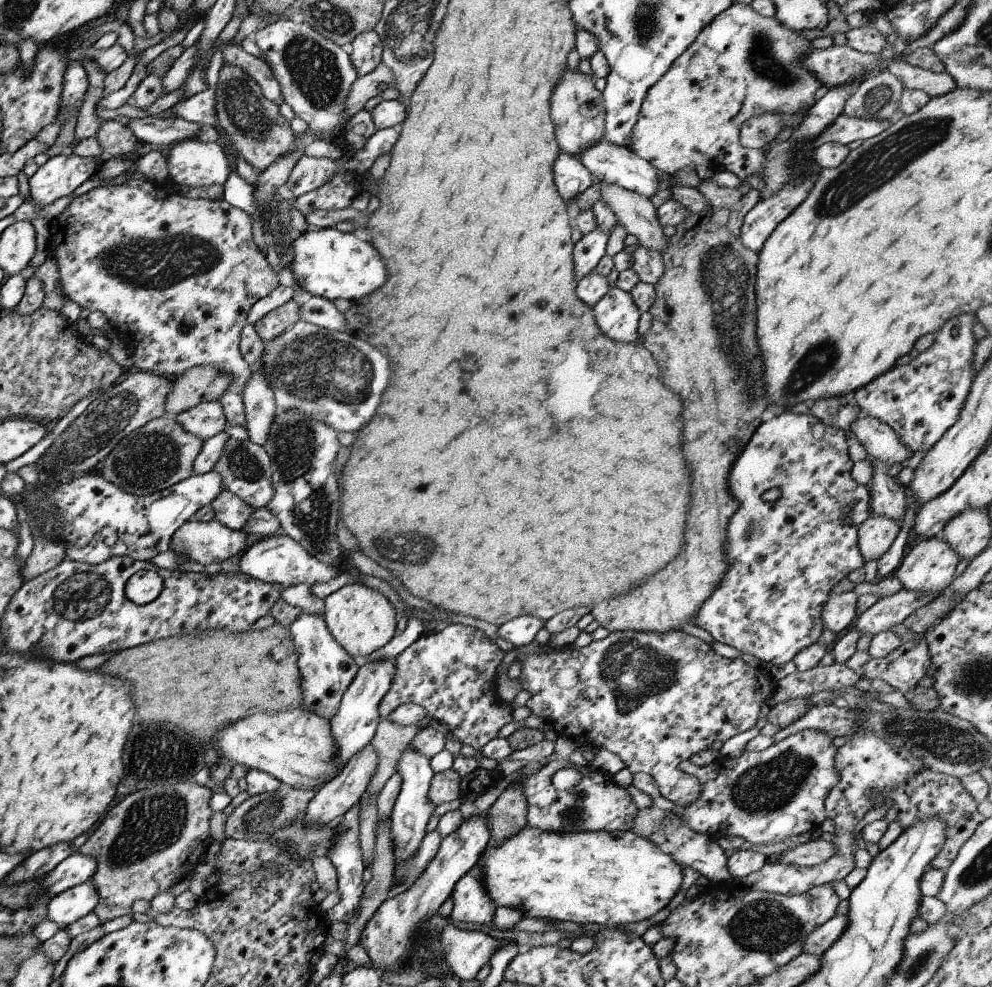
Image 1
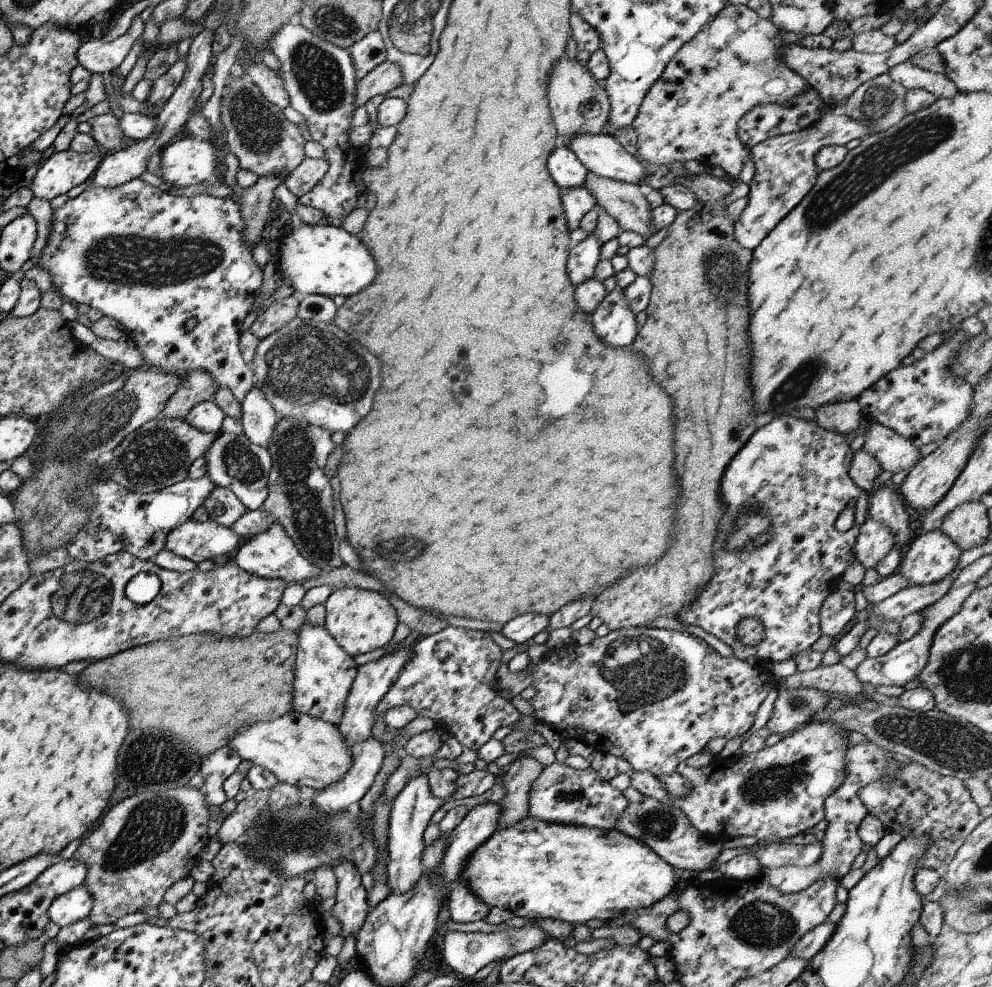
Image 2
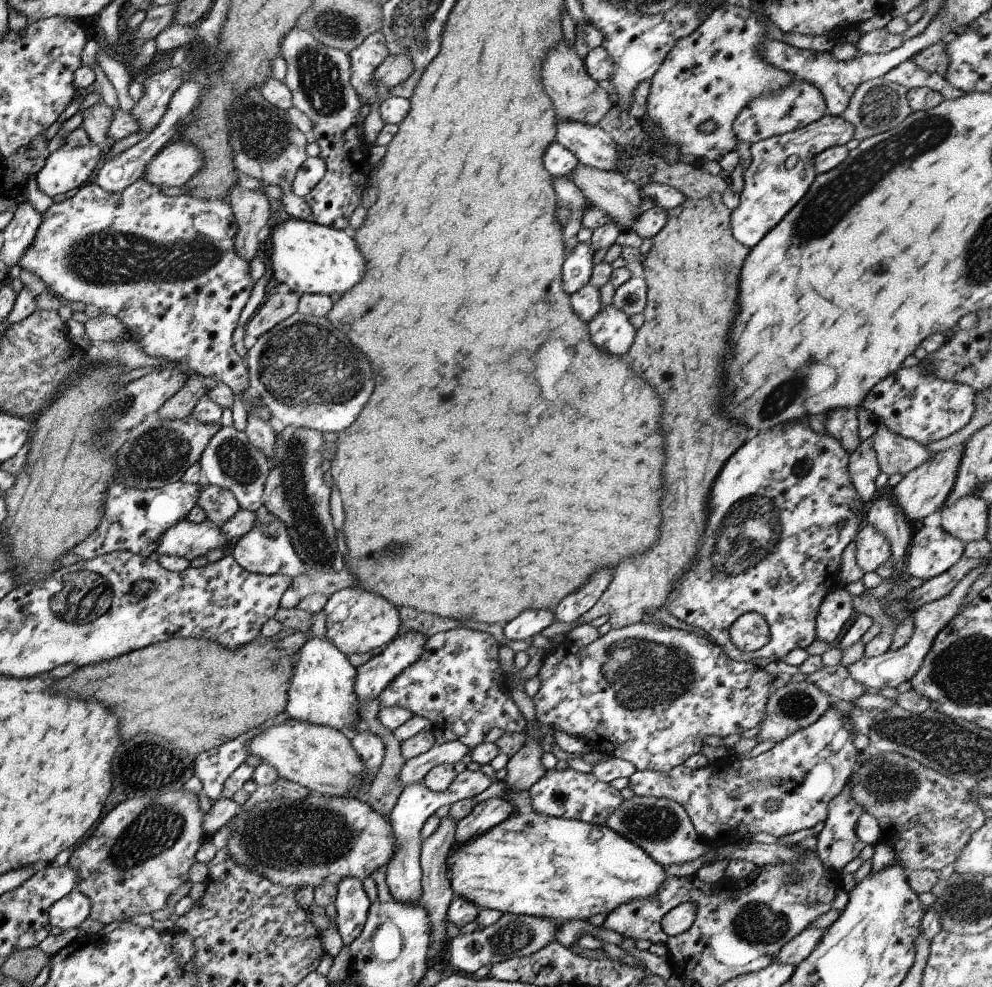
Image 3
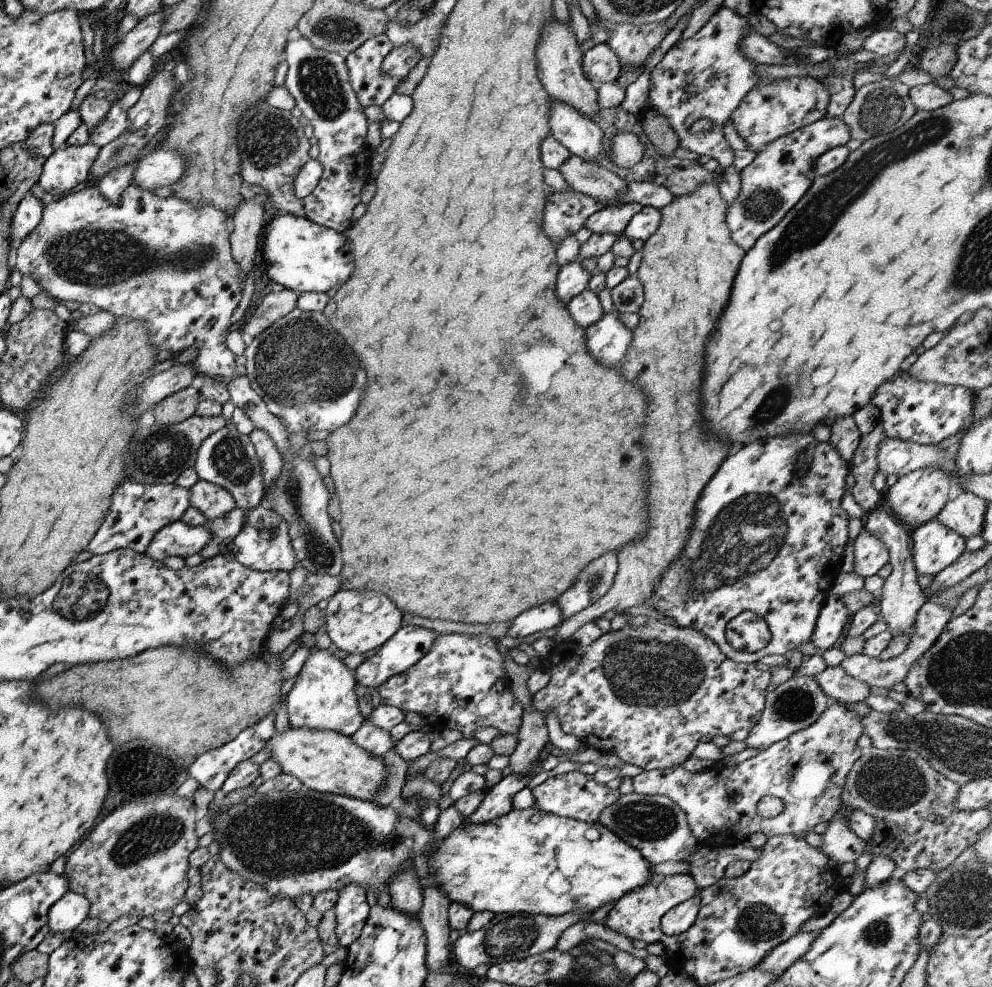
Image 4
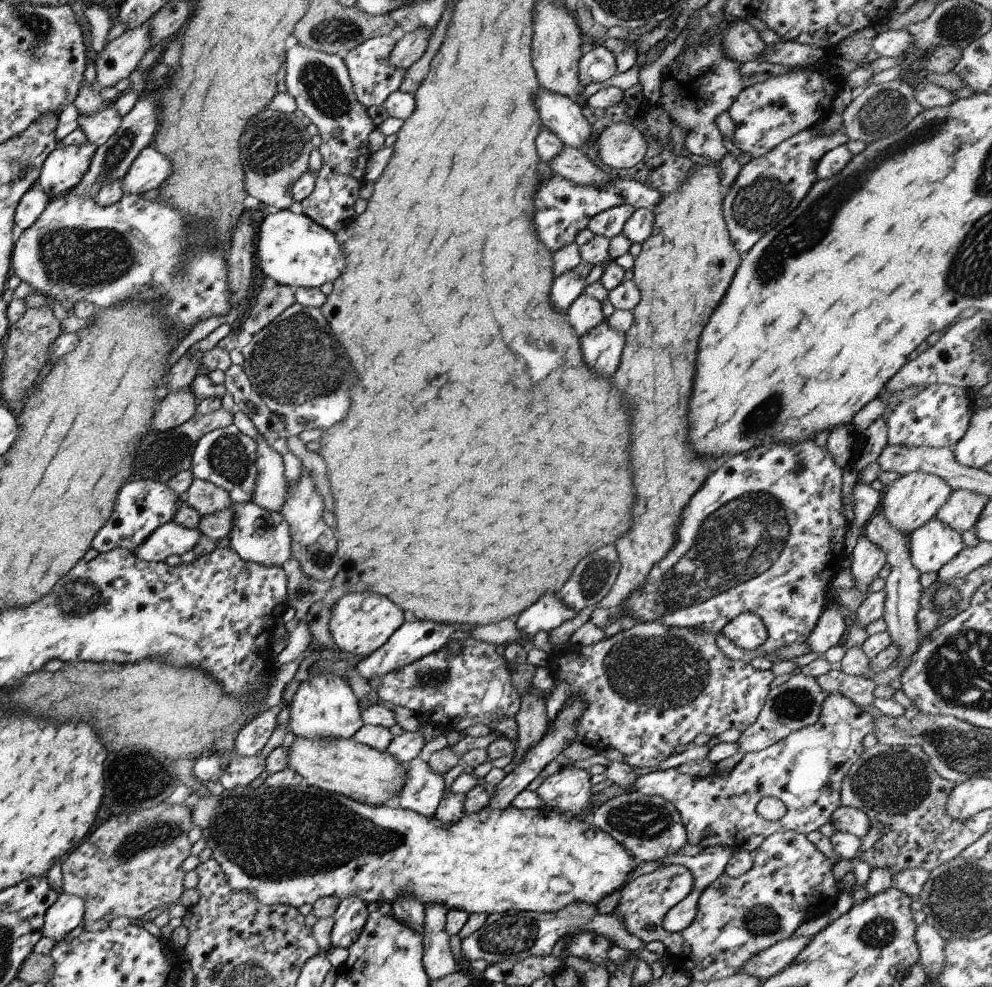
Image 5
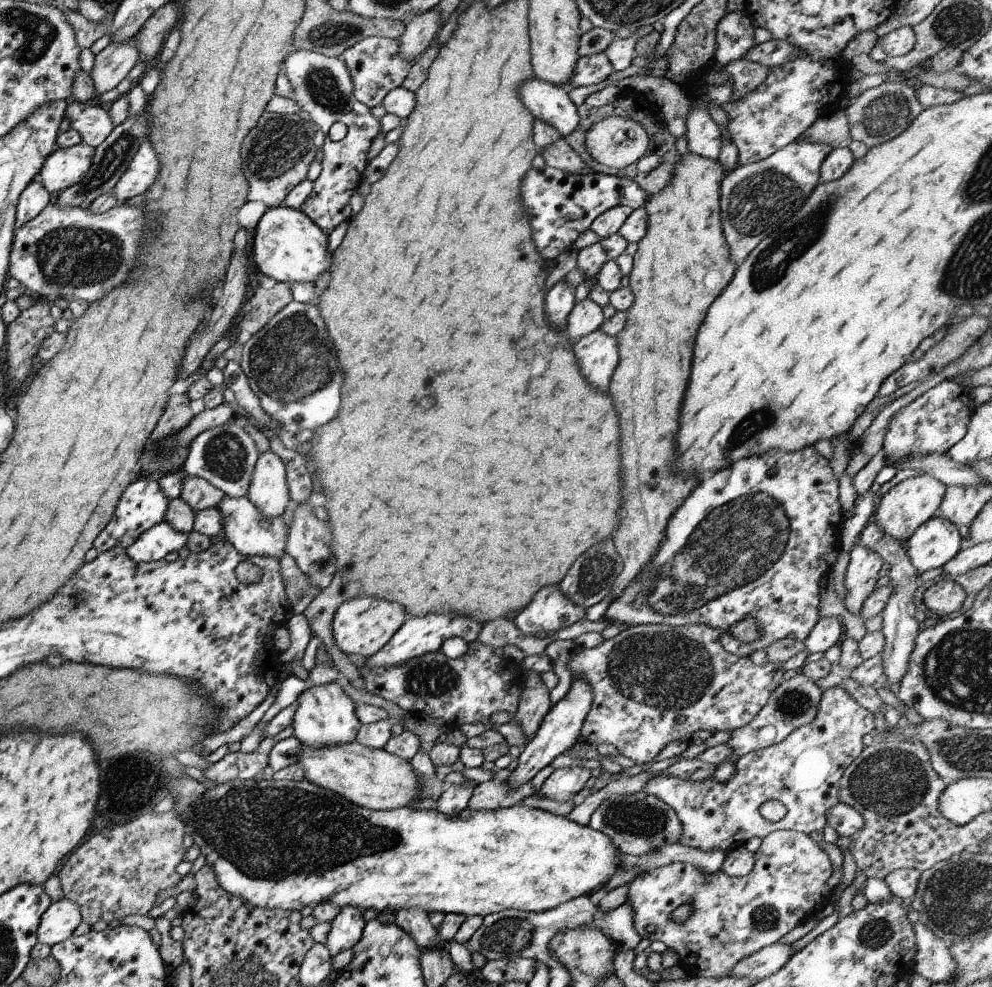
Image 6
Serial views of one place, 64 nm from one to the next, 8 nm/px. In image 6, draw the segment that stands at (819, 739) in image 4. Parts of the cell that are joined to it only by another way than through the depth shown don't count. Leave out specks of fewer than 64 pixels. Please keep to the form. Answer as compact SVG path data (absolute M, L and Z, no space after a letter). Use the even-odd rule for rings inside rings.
M841 686L827 688L827 690L821 691L821 700L817 704L815 718L809 724L793 730L778 744L739 757L734 764L733 774L725 782L719 783L712 779L703 780L703 782L682 780L675 776L669 776L669 774L665 776L665 774L659 773L659 776L651 778L645 784L643 792L659 798L675 812L681 824L681 840L678 844L695 848L700 852L717 848L726 853L743 846L749 838L763 839L767 834L780 829L808 835L810 832L823 829L827 824L825 814L839 803L837 792L841 774L849 766L849 763L861 754L864 748L861 743L863 736L873 733L872 719L871 712L859 706ZM765 800L777 800L783 804L786 814L781 820L768 822L759 815L759 806Z

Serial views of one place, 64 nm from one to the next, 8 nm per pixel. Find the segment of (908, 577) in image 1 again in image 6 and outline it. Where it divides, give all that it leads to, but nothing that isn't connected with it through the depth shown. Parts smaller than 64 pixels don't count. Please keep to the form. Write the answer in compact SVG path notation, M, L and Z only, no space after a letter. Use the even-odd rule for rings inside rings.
M936 514L921 524L903 543L905 553L920 574L943 567L962 548L958 528Z

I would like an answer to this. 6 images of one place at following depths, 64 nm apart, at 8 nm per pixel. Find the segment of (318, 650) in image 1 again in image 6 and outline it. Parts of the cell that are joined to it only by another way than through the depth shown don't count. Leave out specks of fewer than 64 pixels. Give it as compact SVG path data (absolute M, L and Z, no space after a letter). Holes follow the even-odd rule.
M333 680L327 684L312 686L297 696L297 708L291 718L292 736L309 748L325 748L333 744L354 742L361 724L355 716L355 704Z

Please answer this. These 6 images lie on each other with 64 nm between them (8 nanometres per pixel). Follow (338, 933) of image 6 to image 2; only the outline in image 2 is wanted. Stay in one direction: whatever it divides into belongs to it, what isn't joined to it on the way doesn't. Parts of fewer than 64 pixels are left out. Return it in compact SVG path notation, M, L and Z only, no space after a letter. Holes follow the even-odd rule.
M348 861L338 863L333 870L336 878L335 903L330 914L340 924L340 934L345 938L359 932L367 912L366 892L361 886L360 874Z

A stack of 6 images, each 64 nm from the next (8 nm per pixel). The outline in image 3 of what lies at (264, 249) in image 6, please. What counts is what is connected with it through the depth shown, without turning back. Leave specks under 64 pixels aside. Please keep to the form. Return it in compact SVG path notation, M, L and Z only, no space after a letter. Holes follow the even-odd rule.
M285 219L271 228L271 252L265 255L272 283L287 284L291 292L302 294L341 294L361 280L365 261L350 231L340 231L309 220Z

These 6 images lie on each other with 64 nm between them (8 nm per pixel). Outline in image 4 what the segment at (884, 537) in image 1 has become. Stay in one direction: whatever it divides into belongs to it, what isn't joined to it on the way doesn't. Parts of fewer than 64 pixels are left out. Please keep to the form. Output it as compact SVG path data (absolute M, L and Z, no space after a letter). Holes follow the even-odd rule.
M862 529L853 542L853 558L852 572L867 578L888 562L888 552L879 539Z

